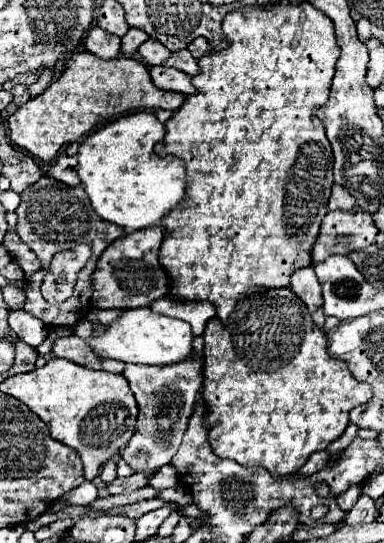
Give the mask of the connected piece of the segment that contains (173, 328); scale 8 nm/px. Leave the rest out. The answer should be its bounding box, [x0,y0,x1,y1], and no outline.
[75,307,193,365]

